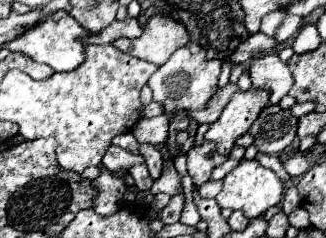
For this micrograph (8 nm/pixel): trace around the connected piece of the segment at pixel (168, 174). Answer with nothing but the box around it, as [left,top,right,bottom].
[151,145,181,195]

